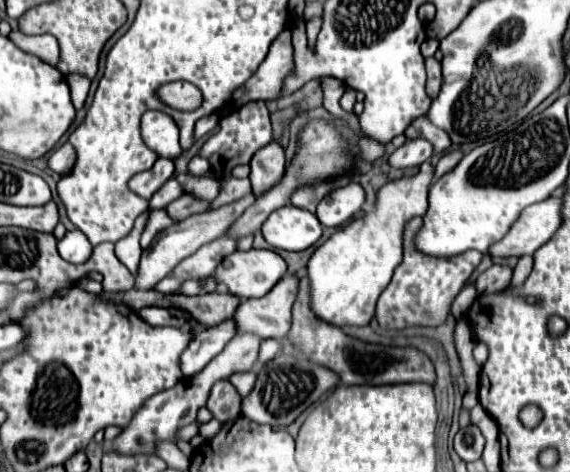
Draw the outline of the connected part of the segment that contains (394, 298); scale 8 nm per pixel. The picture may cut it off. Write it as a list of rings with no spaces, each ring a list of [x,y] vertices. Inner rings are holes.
[[[416,217],[406,225],[404,231],[404,261],[396,267],[394,277],[390,285],[384,289],[384,293],[378,299],[376,305],[376,317],[384,329],[404,329],[410,325],[426,325],[426,327],[436,327],[440,325],[448,313],[454,297],[460,293],[462,285],[466,279],[472,275],[476,265],[482,259],[480,251],[464,251],[460,255],[440,259],[440,257],[430,257],[422,255],[414,247],[414,237],[416,229],[422,227],[422,219]]]

